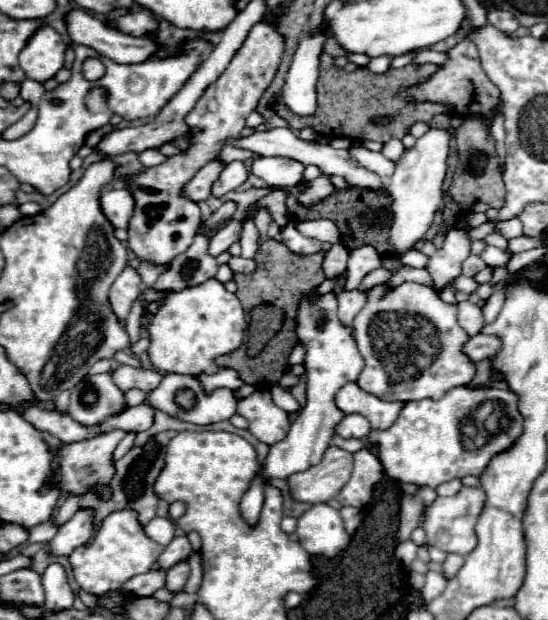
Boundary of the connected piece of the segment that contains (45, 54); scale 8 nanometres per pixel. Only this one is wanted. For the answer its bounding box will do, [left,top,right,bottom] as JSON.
[18,25,66,83]

